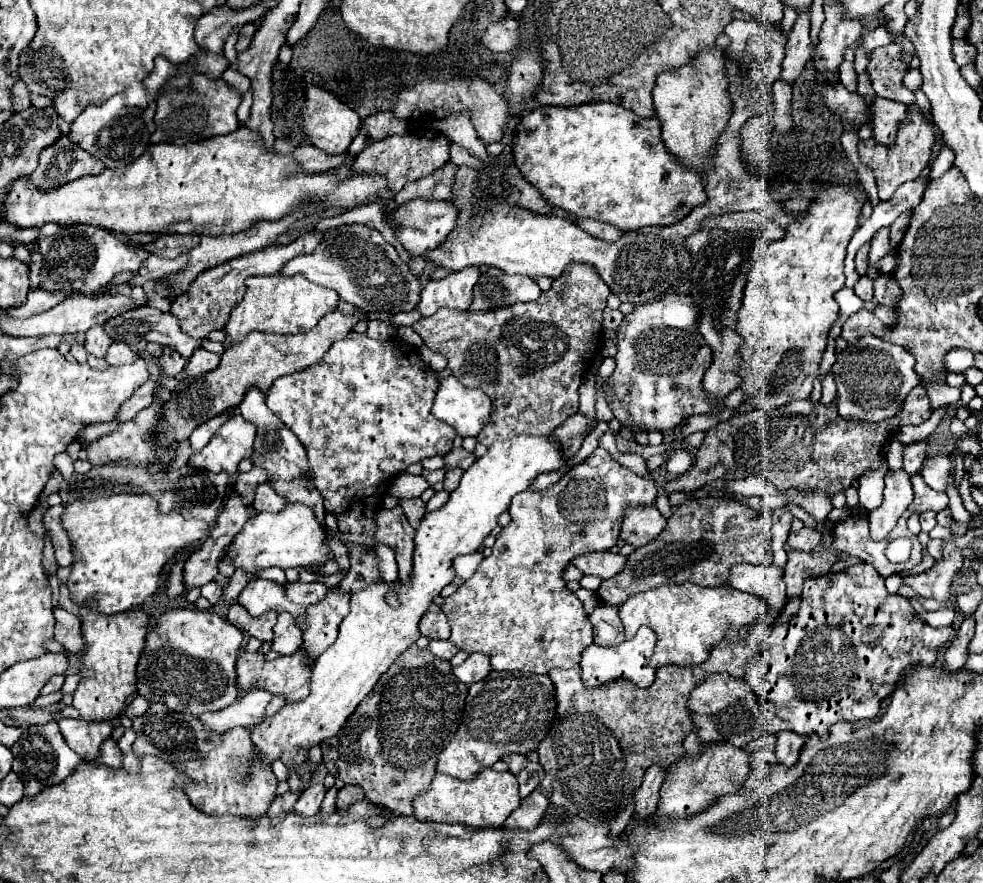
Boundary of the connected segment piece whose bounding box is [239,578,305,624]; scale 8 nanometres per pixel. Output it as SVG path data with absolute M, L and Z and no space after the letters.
M253 578L251 582L247 582L247 586L239 594L239 604L247 608L247 612L253 616L261 616L267 610L275 610L293 614L297 624L305 622L305 608L289 602L289 598L285 596L285 588L271 580Z

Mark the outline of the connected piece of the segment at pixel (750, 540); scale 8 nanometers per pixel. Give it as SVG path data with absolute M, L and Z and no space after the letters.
M723 498L687 500L673 510L665 530L647 546L627 556L625 568L601 582L597 594L605 606L621 606L629 596L663 584L693 582L699 586L725 586L733 564L771 564L771 530L759 528L757 512L745 504Z

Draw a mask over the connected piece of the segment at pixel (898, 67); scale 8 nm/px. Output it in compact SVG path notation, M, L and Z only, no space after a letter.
M897 44L875 48L871 52L871 62L867 66L867 72L871 76L873 90L881 98L889 98L903 104L907 100L911 104L915 102L915 96L911 90L903 86L903 76L909 70L909 64L903 64L901 56L903 56L903 50Z

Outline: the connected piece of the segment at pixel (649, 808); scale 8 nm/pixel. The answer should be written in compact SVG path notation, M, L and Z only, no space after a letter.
M651 768L645 772L645 780L641 788L635 792L635 816L637 818L649 818L659 804L659 790L665 780L665 772L661 768Z

